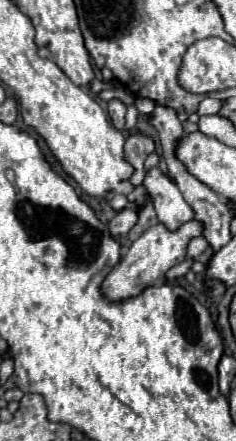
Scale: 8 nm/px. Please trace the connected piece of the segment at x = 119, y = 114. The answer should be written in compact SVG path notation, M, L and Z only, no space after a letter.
M111 100L109 102L109 116L111 116L111 122L113 122L113 128L115 130L123 130L125 126L125 104L119 102L119 100Z

